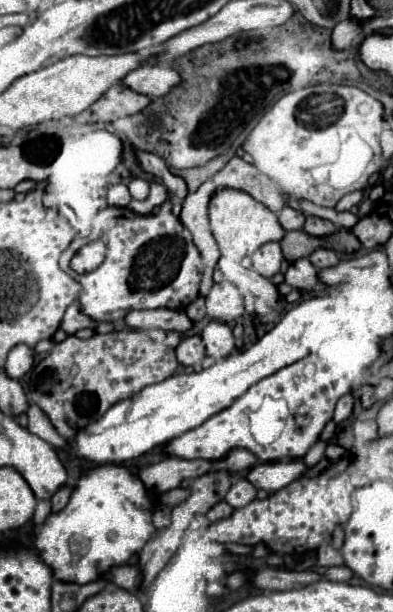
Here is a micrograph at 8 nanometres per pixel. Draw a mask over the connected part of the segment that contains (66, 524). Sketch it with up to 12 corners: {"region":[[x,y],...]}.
{"region":[[102,465],[34,547],[84,585],[152,533],[138,471]]}

